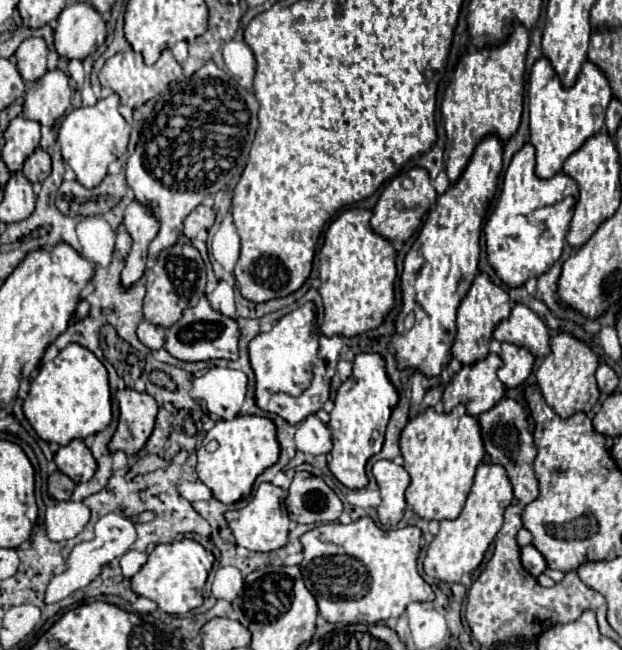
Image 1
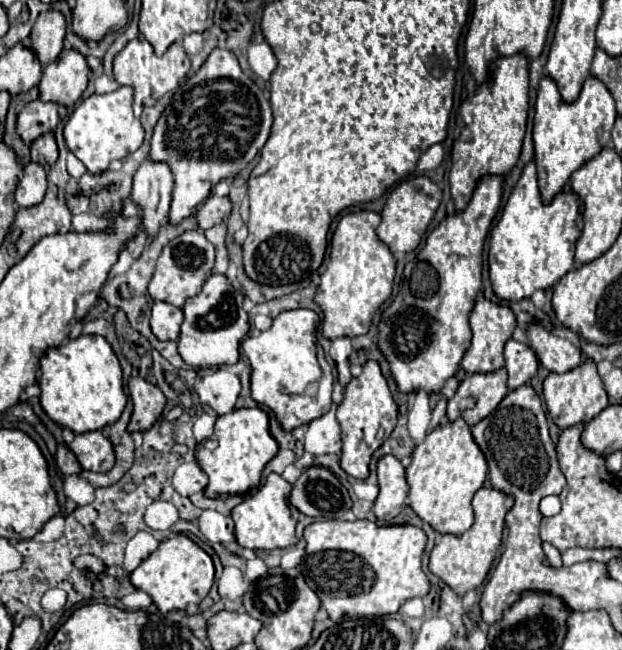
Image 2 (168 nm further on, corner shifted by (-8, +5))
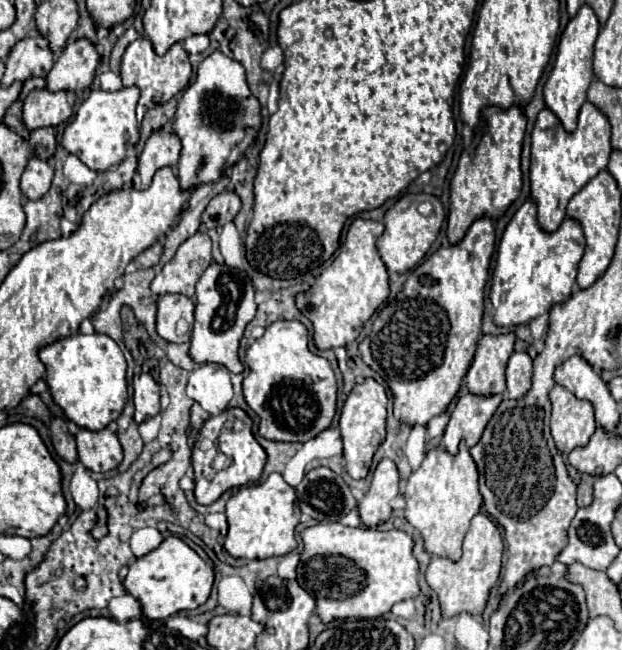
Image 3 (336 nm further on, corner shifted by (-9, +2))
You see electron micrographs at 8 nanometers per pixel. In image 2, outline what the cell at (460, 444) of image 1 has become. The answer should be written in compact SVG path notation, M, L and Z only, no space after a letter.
M458 417L456 421L442 423L434 431L430 431L412 453L412 461L406 469L406 479L410 485L410 507L436 531L460 535L474 521L470 501L474 493L484 485L486 473L486 457L484 453L480 453L480 447L476 445L468 423L462 417Z

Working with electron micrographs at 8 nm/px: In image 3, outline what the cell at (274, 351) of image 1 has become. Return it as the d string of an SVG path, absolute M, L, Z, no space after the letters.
M279 320L267 326L265 334L247 348L245 362L249 372L243 380L243 396L249 408L259 416L259 434L277 442L307 442L331 426L337 410L337 380L325 358L313 354L307 346L309 330L301 322Z

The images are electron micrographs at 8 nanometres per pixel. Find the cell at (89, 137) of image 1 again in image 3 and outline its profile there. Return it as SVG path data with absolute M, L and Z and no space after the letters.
M121 88L117 92L93 90L89 98L79 106L75 118L67 124L63 132L63 148L75 154L83 164L95 172L105 172L107 168L119 164L129 144L139 140L139 122L135 118L135 106L139 100L137 88Z

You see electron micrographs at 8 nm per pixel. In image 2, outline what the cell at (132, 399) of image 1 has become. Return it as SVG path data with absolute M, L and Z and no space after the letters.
M132 377L128 381L128 389L130 389L132 403L134 403L134 411L132 411L132 419L128 423L128 431L130 433L136 433L136 431L144 433L162 415L164 405L166 405L166 397L156 385L144 381L142 377Z

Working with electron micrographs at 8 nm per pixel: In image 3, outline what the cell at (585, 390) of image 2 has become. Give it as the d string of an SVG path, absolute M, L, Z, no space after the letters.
M555 386L551 392L553 416L551 436L561 454L569 454L573 448L581 448L595 432L593 406L585 400L577 400L563 386Z

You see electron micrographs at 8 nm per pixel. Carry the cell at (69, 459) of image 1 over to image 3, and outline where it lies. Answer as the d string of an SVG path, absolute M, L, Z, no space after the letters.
M81 428L75 434L79 460L93 472L109 472L123 460L123 450L119 438L109 428L93 432Z

